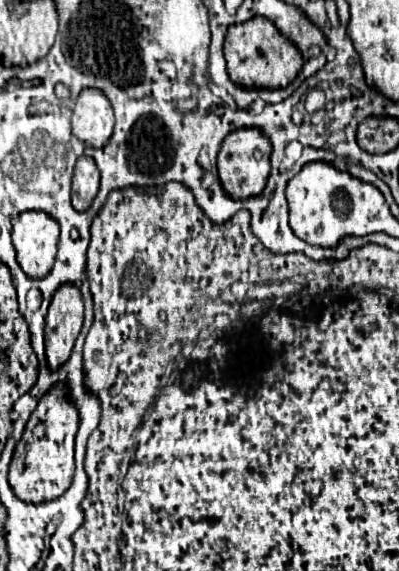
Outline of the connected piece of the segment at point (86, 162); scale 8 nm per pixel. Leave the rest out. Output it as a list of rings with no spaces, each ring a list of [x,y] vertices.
[[[81,155],[75,163],[73,171],[73,187],[71,187],[71,201],[77,211],[89,209],[91,201],[99,191],[99,171],[93,157]]]

